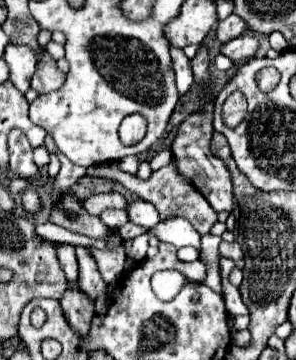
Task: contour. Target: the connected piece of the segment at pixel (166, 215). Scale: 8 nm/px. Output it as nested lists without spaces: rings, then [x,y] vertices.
[[[102,163],[98,167],[90,167],[88,175],[106,177],[106,179],[122,183],[128,191],[132,191],[140,199],[152,203],[158,209],[158,213],[160,213],[160,221],[168,221],[172,217],[184,217],[184,219],[188,219],[194,225],[194,229],[200,235],[206,235],[210,231],[210,227],[218,221],[218,215],[210,207],[210,203],[206,203],[206,199],[202,199],[202,195],[198,195],[198,191],[194,191],[194,187],[190,187],[190,183],[186,183],[186,179],[182,179],[182,175],[178,175],[174,163],[170,163],[170,165],[166,165],[166,167],[158,169],[158,171],[154,171],[152,177],[146,179],[146,181],[134,177],[134,183],[132,183],[132,175],[128,175],[128,173],[124,173],[124,171],[118,169],[118,163]]]

